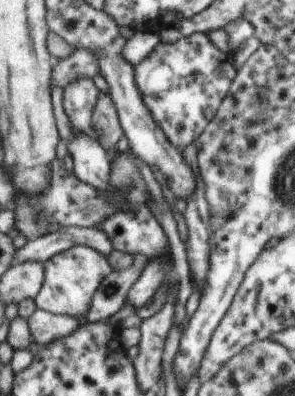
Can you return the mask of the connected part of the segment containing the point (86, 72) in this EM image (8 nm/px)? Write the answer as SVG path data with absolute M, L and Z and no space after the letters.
M85 47L77 48L71 57L58 61L54 68L56 71L53 89L55 87L66 89L69 84L81 77L89 76L96 79L102 73L99 57Z

